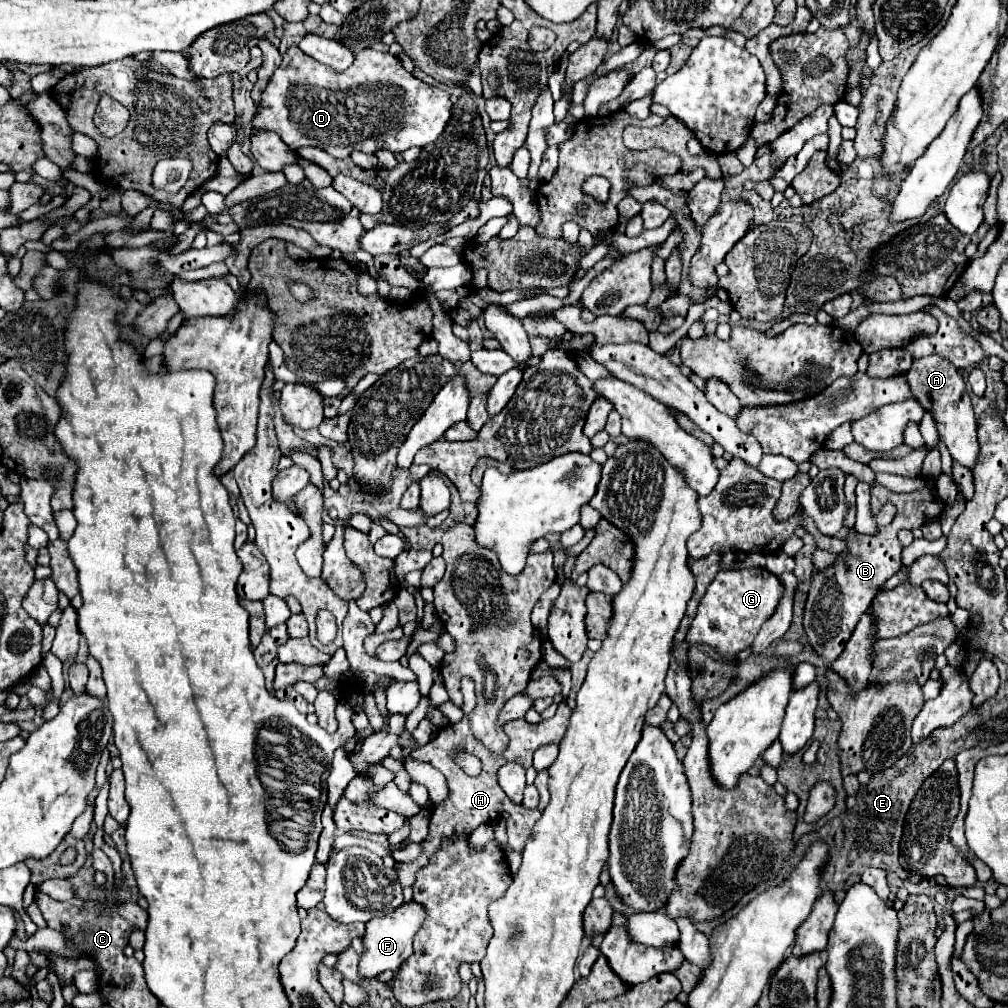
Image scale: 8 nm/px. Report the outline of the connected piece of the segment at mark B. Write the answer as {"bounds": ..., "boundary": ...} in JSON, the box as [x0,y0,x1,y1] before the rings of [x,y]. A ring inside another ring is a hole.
{"bounds":[802,449,944,663],"boundary":[[[820,449],[812,457],[812,463],[818,469],[840,467],[842,471],[854,475],[858,481],[868,483],[872,487],[872,513],[874,515],[880,511],[882,503],[894,503],[898,507],[898,515],[894,517],[894,521],[890,525],[878,529],[878,535],[868,537],[868,535],[860,535],[856,531],[850,531],[850,537],[846,541],[848,551],[840,555],[840,561],[834,567],[818,571],[818,575],[812,579],[812,587],[810,587],[810,593],[808,593],[808,599],[806,599],[806,607],[804,607],[804,621],[802,621],[802,625],[804,625],[804,631],[808,635],[808,643],[814,647],[814,651],[826,663],[832,663],[844,651],[846,641],[850,639],[858,619],[870,607],[872,599],[878,595],[878,591],[884,587],[884,583],[902,567],[902,563],[900,563],[902,545],[896,545],[898,531],[900,529],[922,527],[924,521],[936,519],[944,511],[944,503],[934,493],[932,511],[924,511],[924,499],[932,497],[932,487],[926,487],[924,491],[916,491],[916,493],[902,493],[902,495],[892,493],[886,487],[874,485],[874,471],[868,465],[862,465],[858,461],[848,459],[842,451]],[[840,585],[844,585],[844,597],[840,595]],[[832,593],[836,593],[836,597]]]}

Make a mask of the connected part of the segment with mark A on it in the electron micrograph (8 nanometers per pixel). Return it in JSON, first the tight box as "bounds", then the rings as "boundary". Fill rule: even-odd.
{"bounds":[906,355,978,467],"boundary":[[[928,355],[914,359],[910,371],[906,373],[906,383],[910,385],[912,397],[934,417],[940,441],[944,441],[952,459],[964,467],[974,467],[978,457],[978,437],[976,437],[976,417],[972,409],[970,395],[960,371],[940,355]]]}

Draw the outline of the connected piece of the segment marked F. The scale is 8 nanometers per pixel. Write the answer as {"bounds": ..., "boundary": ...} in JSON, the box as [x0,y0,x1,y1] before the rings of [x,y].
{"bounds":[358,901,422,979],"boundary":[[[414,901],[404,903],[404,907],[398,907],[390,915],[384,915],[384,917],[368,921],[366,931],[362,935],[364,951],[362,951],[360,961],[358,961],[360,979],[374,979],[382,971],[388,971],[388,969],[396,971],[410,957],[412,939],[414,939],[414,935],[416,935],[420,925],[422,925],[422,909]]]}

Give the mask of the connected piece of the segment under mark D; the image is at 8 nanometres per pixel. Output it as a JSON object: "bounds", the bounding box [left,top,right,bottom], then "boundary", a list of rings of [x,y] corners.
{"bounds":[252,47,452,159],"boundary":[[[290,47],[262,95],[260,111],[254,115],[252,125],[278,133],[292,151],[312,145],[322,147],[336,159],[344,159],[352,151],[376,153],[378,149],[388,149],[402,153],[410,147],[426,147],[446,127],[450,107],[452,101],[444,89],[422,83],[390,53],[360,51],[348,71],[338,75],[310,59],[300,47]]]}

